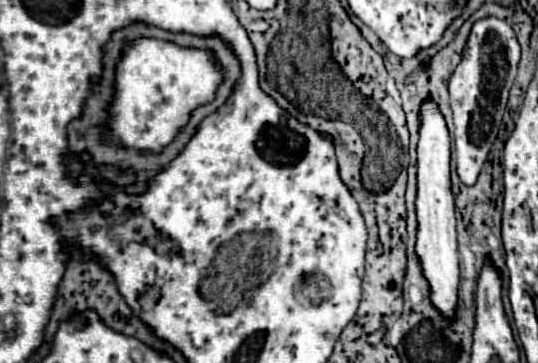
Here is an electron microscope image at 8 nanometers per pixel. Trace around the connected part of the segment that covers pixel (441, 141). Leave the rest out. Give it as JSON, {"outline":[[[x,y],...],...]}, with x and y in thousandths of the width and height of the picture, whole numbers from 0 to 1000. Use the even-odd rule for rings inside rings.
{"outline":[[[803,267],[781,289],[777,350],[777,532],[773,532],[773,702],[784,730],[784,758],[799,785],[799,835],[822,873],[844,884],[851,846],[851,691],[848,691],[848,598],[844,543],[836,521],[836,372],[829,328]]]}

